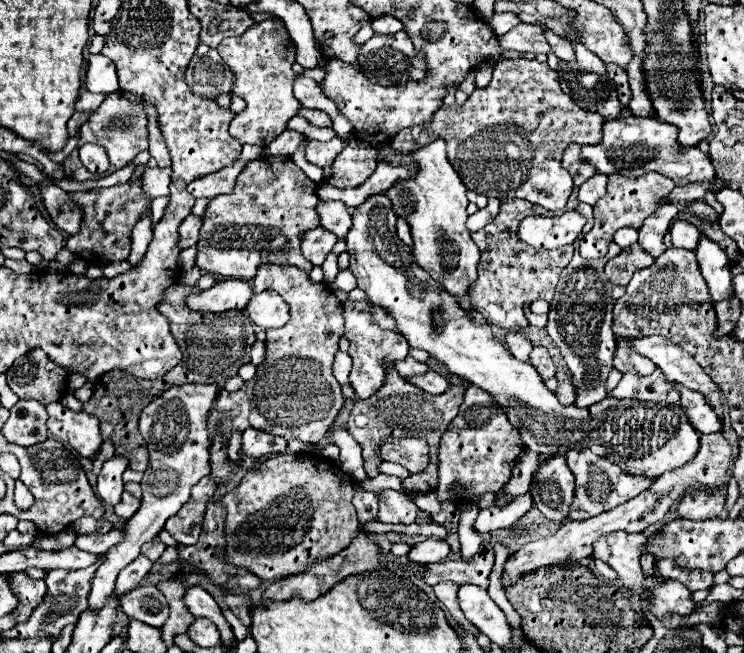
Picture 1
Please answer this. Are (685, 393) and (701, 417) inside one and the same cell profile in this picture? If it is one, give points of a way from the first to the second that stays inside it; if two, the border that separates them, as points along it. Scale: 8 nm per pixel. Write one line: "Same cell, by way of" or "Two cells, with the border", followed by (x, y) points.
Same cell, by way of (699, 403)

